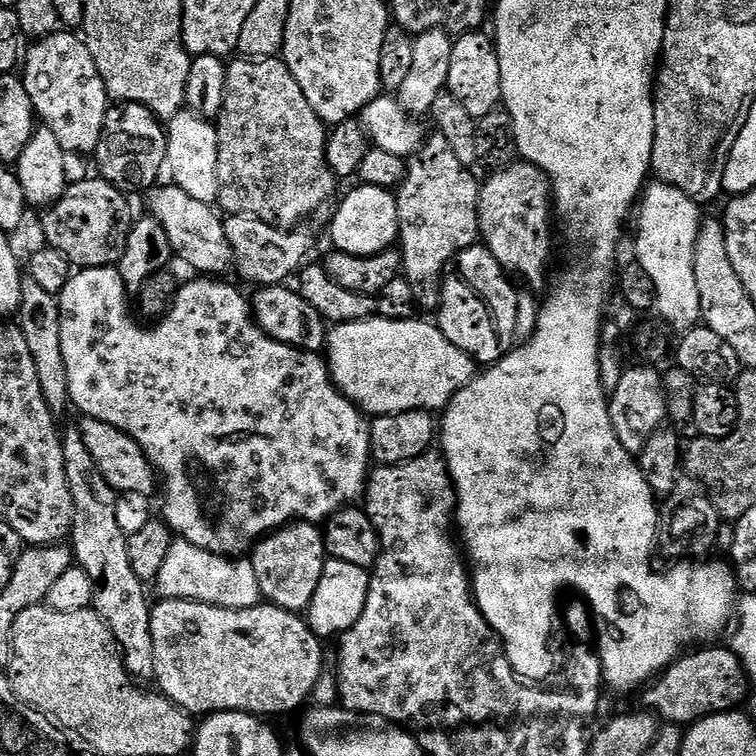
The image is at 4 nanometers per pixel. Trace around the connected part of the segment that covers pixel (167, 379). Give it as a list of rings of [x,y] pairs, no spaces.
[[[113,266],[113,267],[110,267],[110,268],[82,268],[82,269],[79,269],[79,271],[77,271],[77,272],[76,272],[76,273],[75,273],[75,274],[73,274],[73,275],[72,275],[72,276],[71,276],[71,278],[70,278],[70,279],[68,279],[68,281],[67,281],[67,282],[66,282],[66,286],[65,286],[65,287],[64,287],[64,289],[62,289],[62,290],[61,290],[61,291],[60,291],[60,295],[59,295],[59,297],[58,297],[58,299],[59,299],[59,301],[60,301],[60,321],[61,321],[61,322],[62,322],[62,358],[66,358],[66,374],[67,374],[67,375],[68,375],[68,377],[70,377],[70,394],[69,394],[69,395],[68,395],[68,398],[69,398],[69,401],[71,401],[71,403],[72,403],[72,404],[73,404],[73,405],[74,405],[74,408],[77,408],[77,410],[78,410],[78,411],[80,411],[80,414],[83,414],[83,415],[84,415],[84,416],[89,416],[89,417],[90,417],[90,418],[94,418],[94,419],[95,419],[95,420],[101,420],[101,421],[102,421],[102,422],[106,422],[106,423],[107,423],[107,424],[109,424],[109,425],[110,425],[110,426],[114,426],[114,427],[115,427],[115,428],[117,428],[117,430],[119,430],[119,432],[125,432],[125,433],[126,433],[126,434],[127,434],[127,435],[128,435],[128,436],[129,436],[129,437],[130,437],[130,438],[134,438],[134,442],[138,442],[138,446],[139,446],[139,447],[140,447],[140,448],[143,448],[143,450],[144,450],[144,452],[145,452],[145,453],[146,453],[146,455],[147,455],[147,456],[148,456],[148,461],[150,461],[150,462],[151,462],[151,463],[152,463],[152,467],[153,467],[153,468],[155,468],[155,469],[156,469],[156,471],[157,471],[157,473],[159,473],[159,475],[160,475],[160,476],[161,476],[161,477],[162,477],[162,492],[163,492],[163,488],[164,488],[164,513],[162,513],[162,519],[163,519],[163,521],[164,521],[164,523],[165,523],[165,524],[167,524],[167,525],[168,525],[168,527],[169,527],[169,528],[171,528],[171,529],[172,529],[172,531],[173,531],[173,533],[175,533],[175,535],[176,535],[176,536],[177,536],[177,537],[179,537],[179,539],[182,539],[182,540],[184,540],[184,541],[185,541],[185,542],[186,542],[186,543],[188,543],[188,544],[193,544],[193,545],[194,545],[194,546],[198,546],[198,547],[199,547],[199,548],[201,548],[201,549],[202,549],[202,550],[206,550],[206,551],[207,551],[207,552],[213,552],[213,554],[215,554],[215,555],[216,555],[216,556],[226,556],[226,557],[229,557],[229,558],[240,558],[240,557],[243,557],[243,556],[244,556],[244,555],[245,555],[245,553],[247,553],[247,552],[248,552],[248,551],[249,551],[249,549],[251,549],[251,548],[252,548],[252,547],[253,547],[253,545],[255,545],[255,543],[256,543],[256,541],[257,541],[257,540],[259,540],[259,539],[261,539],[261,538],[263,538],[263,537],[265,537],[265,536],[267,536],[267,535],[268,535],[268,533],[269,533],[269,532],[271,532],[271,531],[273,531],[273,530],[275,530],[275,529],[277,529],[277,528],[282,528],[282,527],[284,527],[284,525],[285,525],[285,524],[290,524],[290,523],[293,523],[293,522],[307,522],[307,523],[310,523],[310,524],[315,524],[315,525],[319,525],[319,524],[320,524],[320,523],[321,523],[321,522],[327,522],[327,520],[329,520],[329,519],[330,519],[330,517],[332,517],[332,516],[333,516],[333,515],[334,515],[334,514],[335,514],[335,512],[338,512],[338,511],[340,511],[340,509],[341,509],[341,508],[346,508],[346,507],[349,507],[349,506],[352,506],[352,505],[355,505],[355,504],[356,504],[356,503],[357,503],[357,501],[359,501],[359,500],[360,500],[360,499],[361,499],[361,497],[363,497],[363,495],[364,495],[364,493],[365,493],[365,491],[366,491],[366,485],[367,485],[367,483],[368,483],[368,478],[369,478],[369,475],[370,475],[370,465],[371,465],[371,464],[372,464],[372,463],[373,463],[373,458],[372,458],[372,447],[371,447],[371,446],[370,446],[370,434],[369,434],[369,433],[368,433],[368,429],[369,429],[369,427],[370,427],[370,424],[369,424],[369,421],[368,421],[368,420],[367,420],[367,419],[365,419],[365,417],[364,417],[364,416],[363,416],[363,415],[362,415],[362,413],[361,413],[361,411],[360,411],[360,409],[359,409],[359,408],[357,408],[357,407],[356,407],[356,405],[355,405],[355,404],[353,404],[353,403],[352,403],[352,401],[351,401],[351,400],[348,400],[348,399],[347,399],[347,398],[345,398],[345,397],[344,397],[344,396],[342,396],[342,395],[341,395],[341,394],[340,394],[340,392],[339,392],[339,391],[338,391],[338,389],[336,389],[336,383],[334,383],[334,381],[332,381],[332,373],[331,373],[331,372],[329,372],[329,370],[328,370],[328,365],[327,365],[327,363],[326,363],[326,360],[325,360],[325,357],[324,357],[324,356],[323,356],[323,355],[320,355],[320,354],[317,354],[317,353],[314,353],[314,352],[297,352],[297,351],[296,351],[296,349],[295,349],[295,348],[291,348],[291,347],[290,347],[290,346],[286,346],[286,345],[285,345],[285,344],[283,344],[283,343],[282,343],[282,342],[278,342],[278,341],[277,341],[277,340],[275,340],[275,339],[274,339],[274,338],[270,338],[270,337],[269,337],[269,336],[268,336],[268,335],[267,335],[267,334],[265,334],[265,333],[264,333],[264,332],[263,332],[263,331],[262,331],[262,329],[261,329],[261,328],[260,328],[260,327],[258,327],[258,326],[257,326],[257,324],[256,324],[256,322],[255,322],[255,320],[253,320],[253,318],[252,318],[252,309],[251,309],[251,307],[250,307],[250,300],[249,300],[249,297],[248,297],[248,296],[247,296],[247,295],[245,295],[245,296],[243,296],[243,294],[242,294],[242,293],[240,293],[240,292],[239,292],[239,290],[238,290],[238,289],[236,289],[236,288],[235,288],[235,286],[234,286],[234,285],[232,285],[232,284],[223,284],[223,283],[224,283],[224,282],[225,282],[225,281],[224,281],[224,280],[223,280],[223,279],[220,279],[220,278],[192,278],[192,279],[196,279],[196,280],[192,280],[192,281],[190,281],[190,282],[189,282],[189,284],[187,284],[187,282],[184,282],[184,283],[181,283],[181,286],[180,286],[180,291],[179,291],[179,292],[178,292],[178,294],[177,294],[177,298],[176,298],[176,303],[175,303],[175,307],[172,307],[172,309],[171,309],[171,310],[170,310],[170,311],[169,311],[169,312],[168,312],[168,314],[167,314],[167,316],[166,316],[166,317],[165,317],[165,318],[163,318],[163,319],[162,319],[162,320],[160,320],[160,321],[159,321],[159,323],[157,323],[157,324],[156,324],[156,325],[155,325],[155,326],[145,326],[145,325],[144,325],[144,324],[143,324],[143,323],[141,323],[141,321],[140,321],[140,320],[139,320],[139,319],[137,319],[137,317],[136,317],[136,316],[135,316],[135,315],[134,315],[134,312],[133,312],[133,316],[134,316],[134,317],[132,317],[132,312],[131,312],[131,310],[130,310],[130,309],[128,309],[128,301],[130,301],[130,295],[129,295],[129,293],[128,293],[128,290],[127,290],[127,288],[126,288],[126,286],[124,286],[124,285],[123,285],[123,280],[122,280],[122,278],[121,278],[121,277],[120,277],[120,276],[119,276],[119,270],[118,270],[118,268],[117,268],[117,267],[116,267],[116,266]]]

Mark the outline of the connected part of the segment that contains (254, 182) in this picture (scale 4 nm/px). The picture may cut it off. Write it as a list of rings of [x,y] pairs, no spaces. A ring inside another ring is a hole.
[[[236,58],[231,63],[227,65],[226,98],[219,117],[215,121],[216,133],[218,134],[218,170],[216,177],[220,191],[219,207],[228,216],[248,216],[264,223],[277,224],[281,229],[295,229],[301,223],[299,220],[304,220],[311,212],[318,211],[335,194],[336,187],[338,187],[336,176],[326,162],[326,142],[328,141],[329,129],[324,121],[318,118],[318,114],[314,114],[314,106],[310,106],[310,102],[306,102],[306,94],[302,94],[302,86],[298,86],[298,82],[294,82],[294,74],[290,74],[290,70],[284,65],[283,59],[246,60]]]

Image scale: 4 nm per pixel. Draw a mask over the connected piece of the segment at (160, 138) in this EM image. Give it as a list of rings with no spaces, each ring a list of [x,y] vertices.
[[[113,103],[104,119],[102,138],[94,153],[100,167],[99,179],[110,182],[119,192],[147,193],[157,187],[160,171],[168,162],[168,134],[165,125],[146,106],[141,104]]]

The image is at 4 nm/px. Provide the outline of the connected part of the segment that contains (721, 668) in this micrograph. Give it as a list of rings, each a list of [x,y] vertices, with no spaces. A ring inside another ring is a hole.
[[[720,646],[689,651],[665,668],[643,689],[643,707],[661,721],[681,726],[691,726],[707,716],[739,709],[750,691],[744,663],[731,647],[716,647]]]

